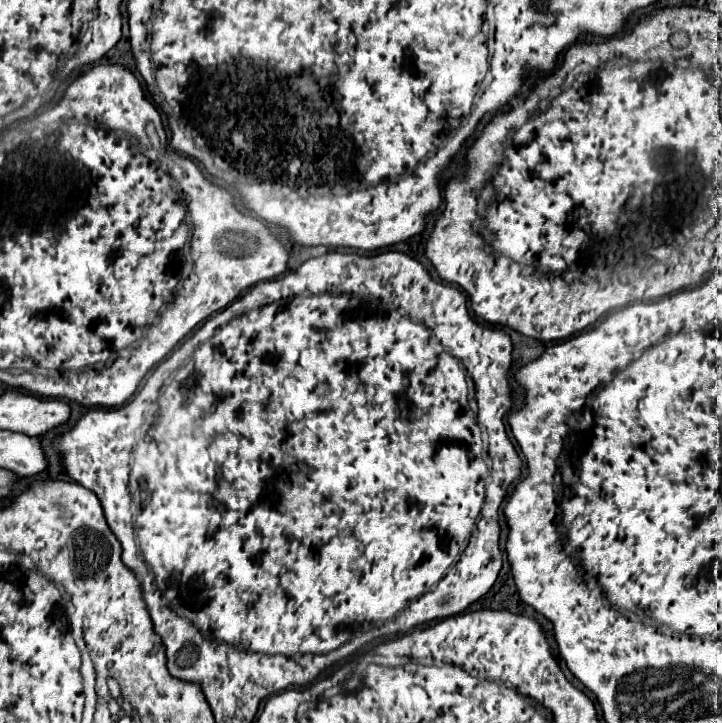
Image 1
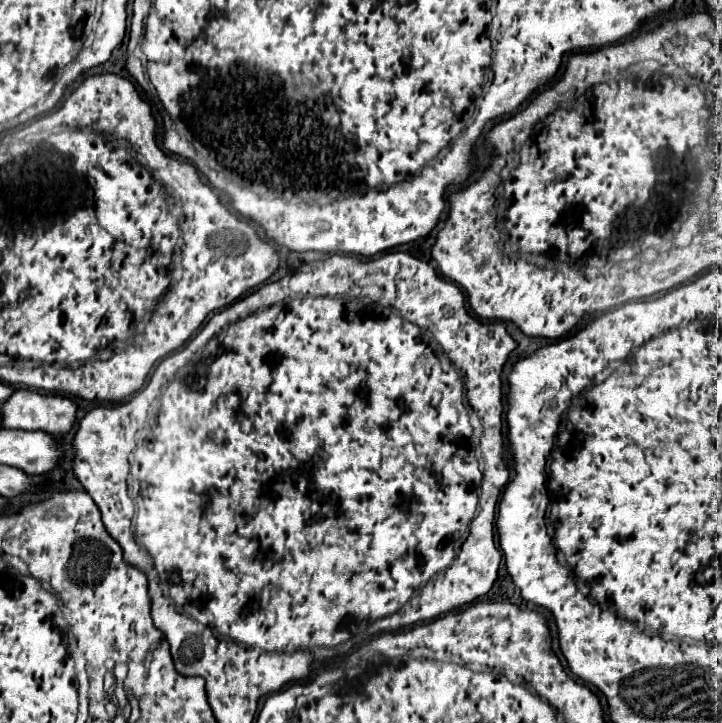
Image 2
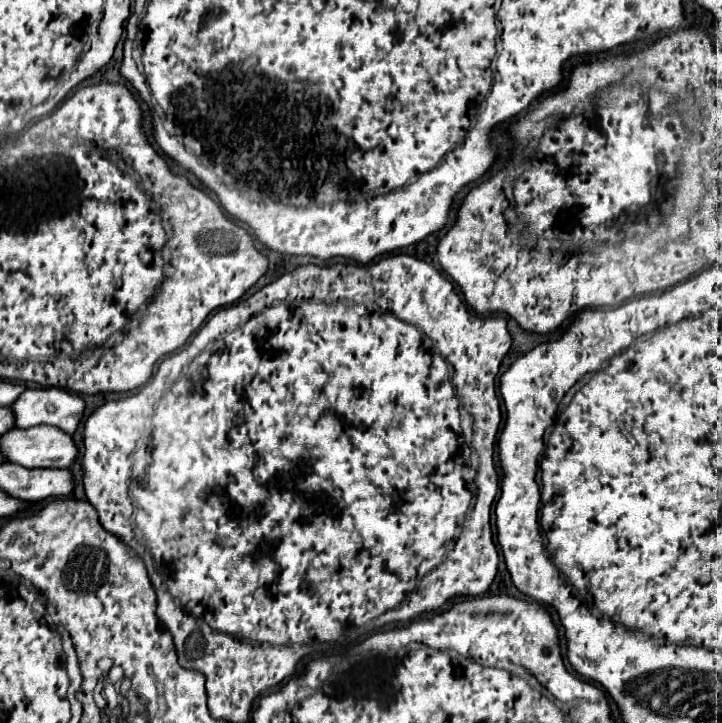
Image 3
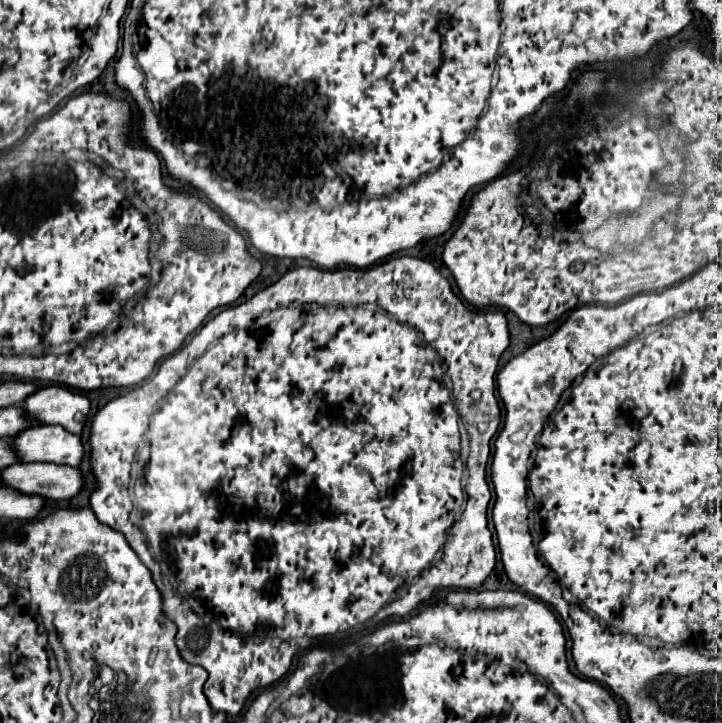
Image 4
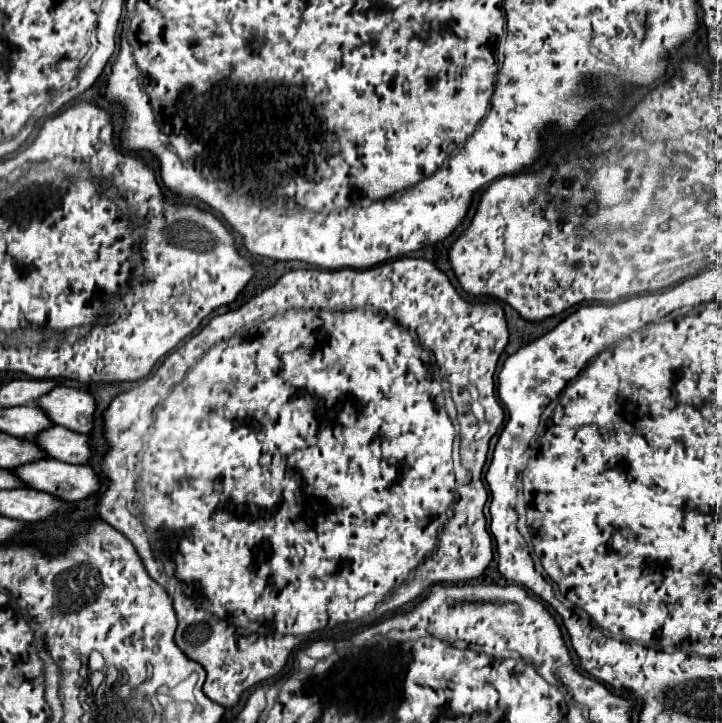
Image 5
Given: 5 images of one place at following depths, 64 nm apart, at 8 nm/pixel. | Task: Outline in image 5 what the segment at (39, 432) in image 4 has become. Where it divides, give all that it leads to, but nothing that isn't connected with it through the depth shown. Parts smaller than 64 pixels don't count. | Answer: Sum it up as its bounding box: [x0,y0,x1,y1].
[34,426,94,464]

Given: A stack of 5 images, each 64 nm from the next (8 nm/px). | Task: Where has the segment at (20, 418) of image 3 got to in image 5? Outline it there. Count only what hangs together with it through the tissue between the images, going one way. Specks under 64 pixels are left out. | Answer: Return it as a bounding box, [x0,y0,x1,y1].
[36,386,96,434]

